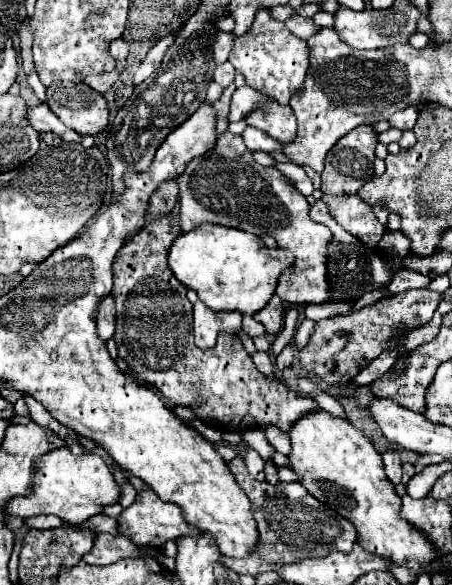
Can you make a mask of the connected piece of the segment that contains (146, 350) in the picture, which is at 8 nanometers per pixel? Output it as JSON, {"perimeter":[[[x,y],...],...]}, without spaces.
{"perimeter":[[[164,215],[156,219],[154,223],[146,225],[140,233],[134,235],[130,243],[126,243],[114,257],[114,287],[112,297],[116,303],[116,333],[114,341],[118,347],[118,357],[126,361],[128,375],[136,379],[142,385],[148,385],[156,389],[164,399],[168,399],[174,405],[186,405],[190,407],[198,419],[212,425],[220,431],[232,431],[242,433],[264,425],[278,425],[282,431],[288,431],[288,427],[304,415],[304,411],[314,411],[316,401],[310,397],[300,397],[298,393],[286,389],[280,381],[268,381],[266,377],[256,369],[252,357],[242,347],[240,339],[234,333],[220,333],[218,341],[212,349],[200,349],[194,345],[192,339],[192,303],[186,299],[186,287],[178,283],[174,273],[168,269],[166,253],[172,245],[172,239],[180,233],[180,227],[174,223],[170,215]]]}

